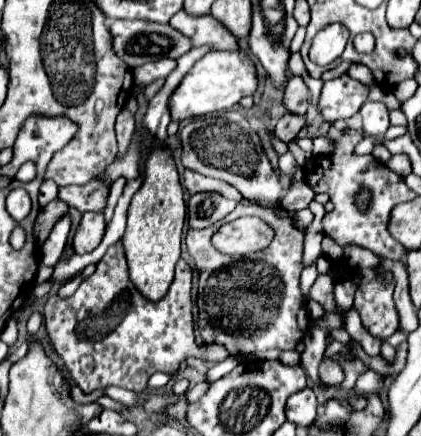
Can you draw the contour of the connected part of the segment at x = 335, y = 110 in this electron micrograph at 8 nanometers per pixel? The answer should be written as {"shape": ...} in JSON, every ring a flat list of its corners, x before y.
{"shape":[[349,74,325,82,319,96,319,110,323,120,331,124,335,120,351,118,363,106,367,94,369,86,351,78]]}

